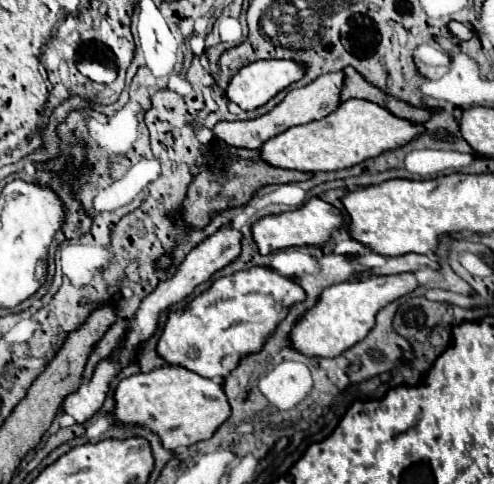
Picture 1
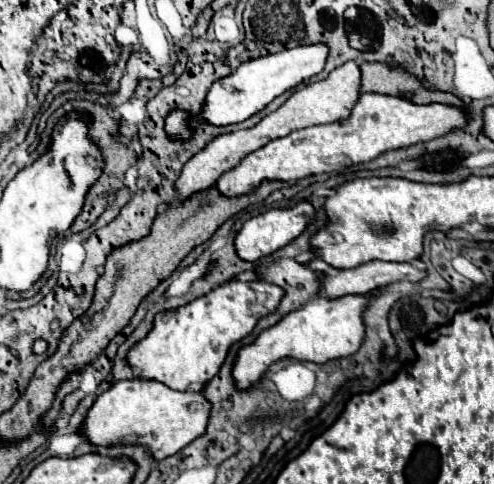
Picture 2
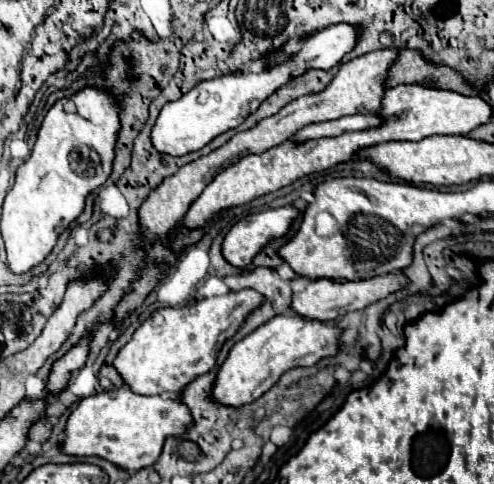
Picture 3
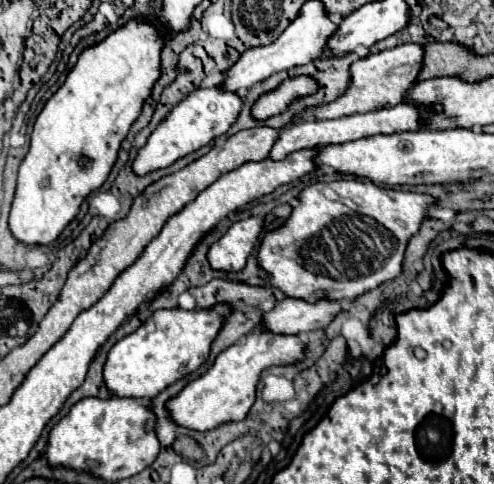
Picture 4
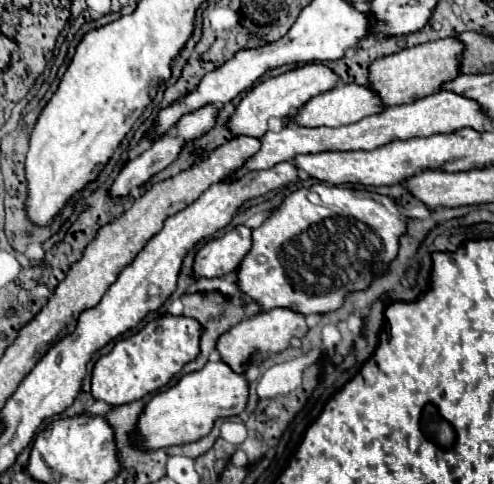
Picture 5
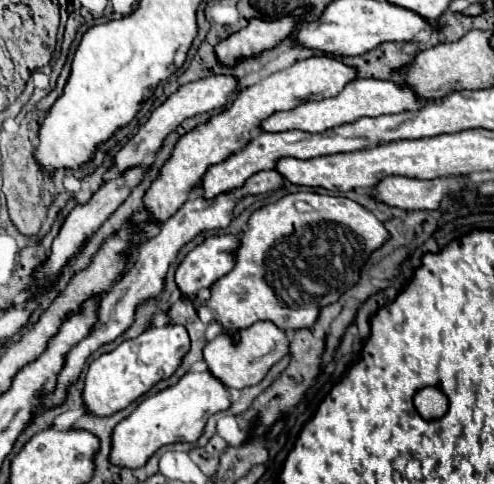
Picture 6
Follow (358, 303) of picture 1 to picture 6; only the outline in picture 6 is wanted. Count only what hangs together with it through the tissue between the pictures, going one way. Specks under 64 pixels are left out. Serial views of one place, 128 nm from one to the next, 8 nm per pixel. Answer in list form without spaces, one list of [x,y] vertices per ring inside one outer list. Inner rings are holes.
[[[188,372],[178,384],[144,398],[128,418],[116,424],[112,432],[110,460],[112,464],[120,464],[120,468],[142,468],[148,458],[164,444],[196,442],[208,416],[228,410],[228,406],[228,390],[210,372]]]

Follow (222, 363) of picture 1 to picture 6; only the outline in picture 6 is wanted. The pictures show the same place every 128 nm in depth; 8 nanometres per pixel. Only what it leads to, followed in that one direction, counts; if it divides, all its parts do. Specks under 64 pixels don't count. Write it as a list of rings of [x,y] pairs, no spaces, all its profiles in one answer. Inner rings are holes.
[[[184,326],[148,328],[138,338],[124,340],[112,352],[106,352],[90,362],[82,388],[84,408],[92,416],[112,416],[118,410],[124,410],[130,402],[146,394],[156,382],[170,378],[188,348],[190,338]]]

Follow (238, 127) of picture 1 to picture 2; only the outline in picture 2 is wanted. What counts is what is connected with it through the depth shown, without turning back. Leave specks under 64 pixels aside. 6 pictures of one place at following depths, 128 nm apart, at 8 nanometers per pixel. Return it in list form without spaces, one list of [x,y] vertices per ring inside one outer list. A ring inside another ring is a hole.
[[[350,60],[342,66],[338,66],[336,70],[332,70],[326,80],[308,84],[308,88],[294,92],[276,112],[262,118],[254,128],[236,130],[232,134],[214,138],[204,150],[200,150],[194,158],[190,158],[184,164],[184,168],[176,180],[176,200],[184,200],[184,196],[192,196],[192,192],[202,192],[204,188],[214,186],[216,180],[220,178],[220,174],[234,168],[244,156],[266,146],[268,142],[272,142],[276,138],[284,138],[294,130],[310,128],[316,124],[332,124],[336,120],[346,120],[350,116],[352,108],[356,106],[356,100],[360,100],[360,66],[354,60]]]

